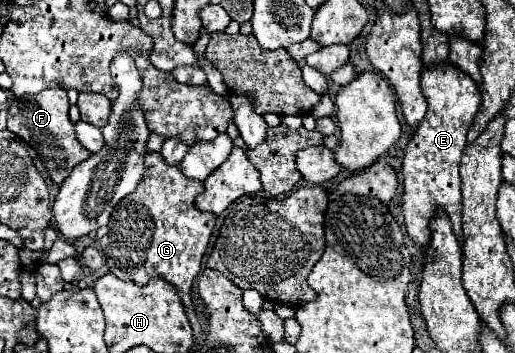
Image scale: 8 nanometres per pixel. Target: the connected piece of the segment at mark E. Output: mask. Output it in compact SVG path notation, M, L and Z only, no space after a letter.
M451 63L423 69L421 91L427 97L427 113L419 123L417 131L413 133L403 157L405 187L401 201L407 235L415 245L427 247L431 241L429 223L437 211L443 211L449 217L455 235L459 237L459 245L463 245L459 165L463 151L467 147L467 131L473 125L473 119L481 105L481 93L473 79L457 67L453 67Z

